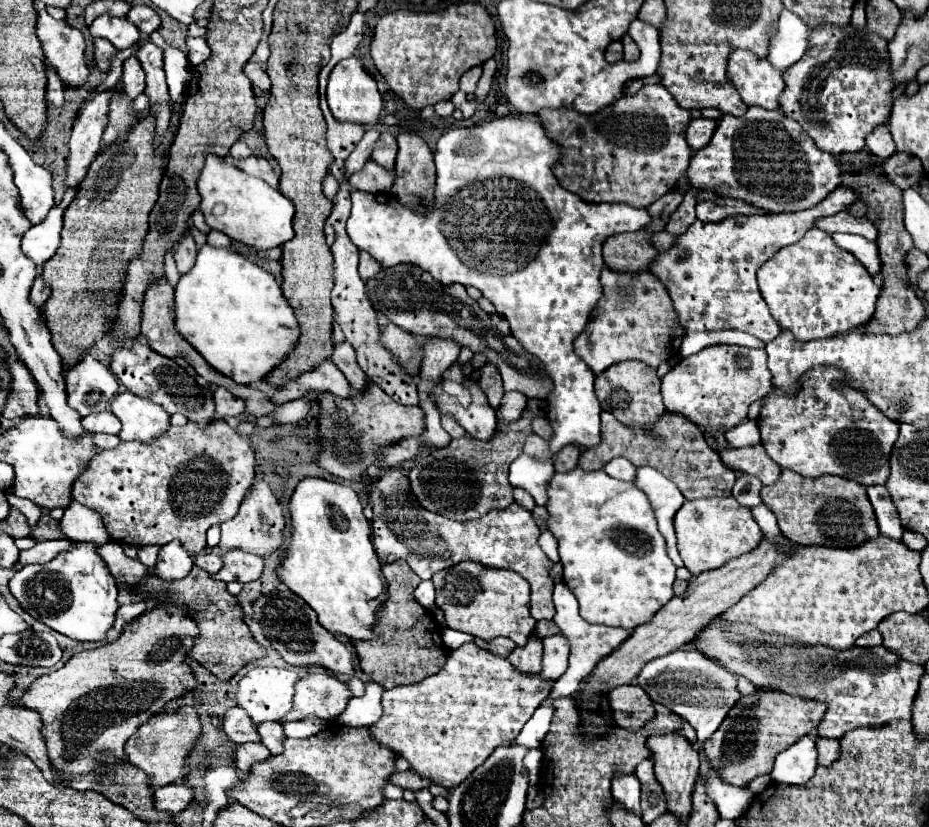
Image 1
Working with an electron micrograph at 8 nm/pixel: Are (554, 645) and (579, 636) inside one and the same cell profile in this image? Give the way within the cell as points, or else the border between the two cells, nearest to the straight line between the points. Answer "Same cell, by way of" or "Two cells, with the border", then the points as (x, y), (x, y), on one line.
Two cells, with the border (555, 681), (558, 680), (560, 676), (562, 676), (562, 674), (568, 669), (569, 666), (569, 637), (567, 637), (566, 635), (561, 635), (560, 633)

